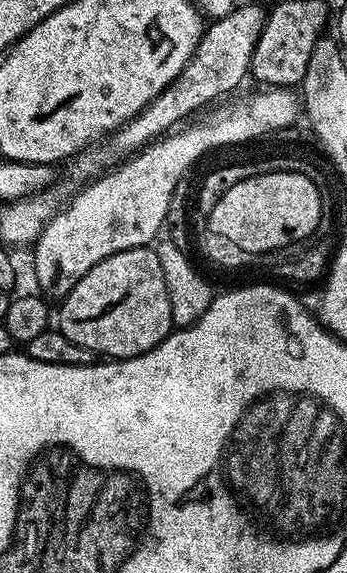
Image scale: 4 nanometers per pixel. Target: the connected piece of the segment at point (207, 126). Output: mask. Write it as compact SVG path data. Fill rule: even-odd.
M270 87L262 89L259 95L248 96L247 99L235 98L233 101L223 102L218 105L223 107L215 106L206 113L211 115L203 114L203 119L199 123L191 122L186 125L191 127L183 126L173 133L163 135L143 147L133 157L127 158L117 169L107 170L93 181L87 182L83 186L86 188L67 207L65 204L43 225L40 237L32 244L34 279L39 287L37 290L46 297L64 297L76 286L80 277L84 277L84 273L88 273L88 269L92 269L100 261L121 251L153 244L159 238L158 230L163 230L168 209L175 202L174 190L177 189L182 174L213 147L230 147L233 143L246 143L249 139L258 139L261 135L270 135L273 131L282 131L285 127L292 126L298 115L300 119L300 103L297 98L294 100L294 93L288 87Z

